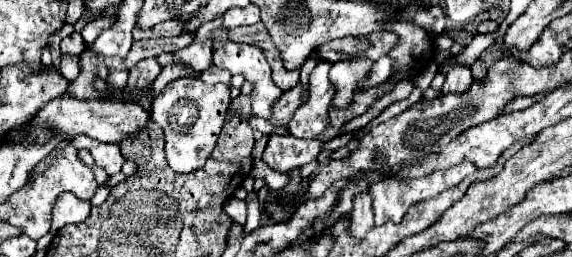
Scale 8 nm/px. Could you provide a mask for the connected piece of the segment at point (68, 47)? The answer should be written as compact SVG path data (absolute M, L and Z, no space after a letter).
M73 31L71 35L67 35L63 41L61 41L61 53L75 53L75 55L81 55L85 51L85 43L81 39L81 33Z

